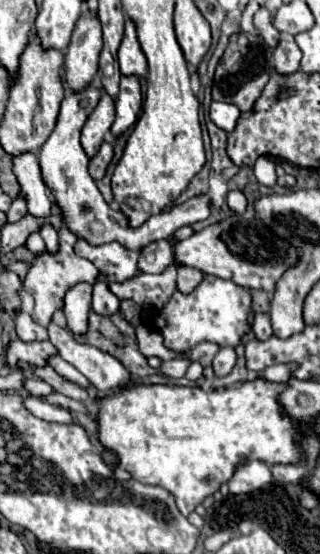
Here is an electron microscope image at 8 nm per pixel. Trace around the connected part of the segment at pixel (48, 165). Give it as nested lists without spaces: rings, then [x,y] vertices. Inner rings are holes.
[[[88,84],[82,92],[72,92],[66,90],[66,96],[60,104],[60,114],[58,114],[58,122],[56,128],[52,130],[50,138],[44,142],[44,146],[40,148],[40,168],[42,168],[42,178],[48,184],[54,200],[58,202],[58,206],[62,208],[64,214],[64,226],[70,228],[76,236],[88,240],[90,244],[106,244],[106,242],[120,242],[124,248],[130,250],[140,250],[144,246],[148,246],[150,242],[158,242],[158,240],[170,240],[172,234],[182,228],[182,226],[190,226],[194,222],[206,220],[210,214],[210,200],[208,196],[196,196],[190,198],[184,204],[172,206],[166,212],[160,212],[156,216],[152,216],[150,220],[146,220],[142,226],[132,228],[128,218],[118,212],[112,210],[100,190],[96,188],[94,180],[88,174],[88,156],[80,144],[80,130],[86,122],[86,118],[90,116],[90,112],[96,108],[98,100],[100,100],[100,90],[94,84]],[[88,98],[88,106],[82,108],[80,102]]]

